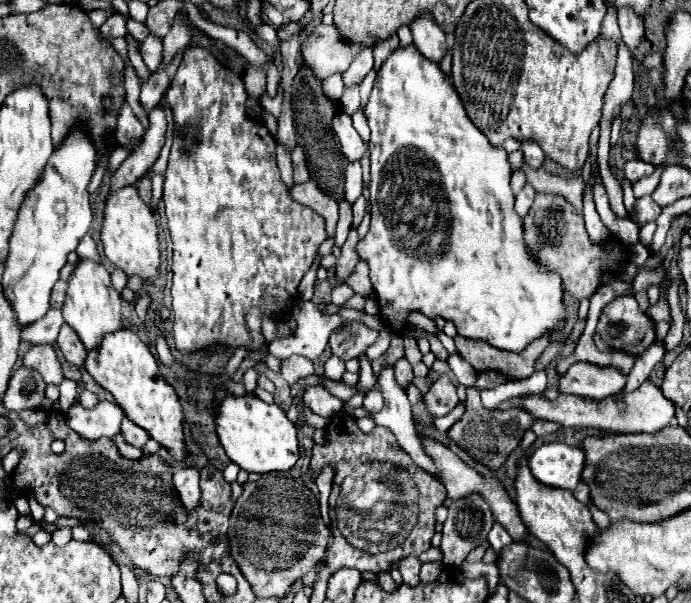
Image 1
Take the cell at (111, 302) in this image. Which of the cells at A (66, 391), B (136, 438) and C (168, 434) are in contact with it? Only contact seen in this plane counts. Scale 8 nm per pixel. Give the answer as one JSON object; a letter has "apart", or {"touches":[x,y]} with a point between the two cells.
{"A":"apart","B":"apart","C":{"touches":[103,337]}}

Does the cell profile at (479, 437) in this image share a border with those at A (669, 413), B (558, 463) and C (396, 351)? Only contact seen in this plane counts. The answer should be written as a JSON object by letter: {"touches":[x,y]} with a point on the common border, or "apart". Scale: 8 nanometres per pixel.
{"A":{"touches":[522,407]},"B":"apart","C":"apart"}

